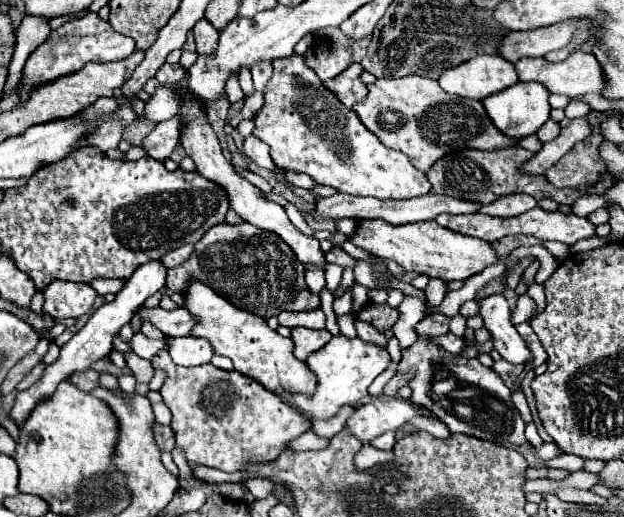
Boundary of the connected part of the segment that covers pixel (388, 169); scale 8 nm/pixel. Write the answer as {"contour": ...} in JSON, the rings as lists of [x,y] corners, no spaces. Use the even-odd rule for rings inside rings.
{"contour":[[[290,55],[288,59],[272,61],[274,75],[268,89],[264,89],[264,107],[254,117],[254,137],[270,145],[270,155],[276,167],[310,175],[320,185],[330,185],[348,195],[370,195],[378,199],[408,199],[426,195],[430,183],[424,173],[416,171],[410,159],[394,149],[384,147],[374,133],[370,133],[352,109],[346,109],[342,101],[330,89],[324,87],[320,77],[306,65],[304,55]]]}

